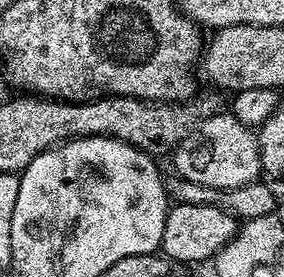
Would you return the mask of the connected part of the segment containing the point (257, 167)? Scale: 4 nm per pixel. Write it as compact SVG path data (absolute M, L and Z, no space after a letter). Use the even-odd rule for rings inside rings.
M219 110L198 125L172 153L179 177L200 186L225 190L255 183L263 175L258 134L251 125L240 122L229 110Z

